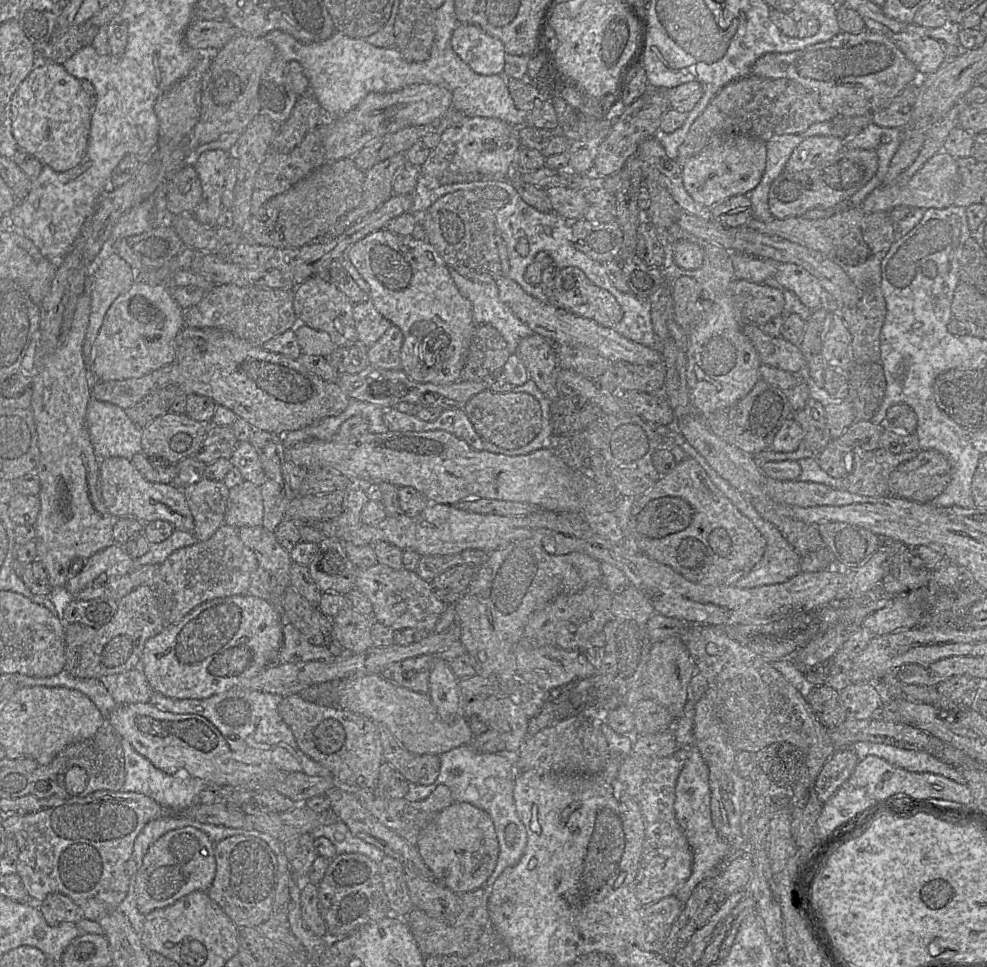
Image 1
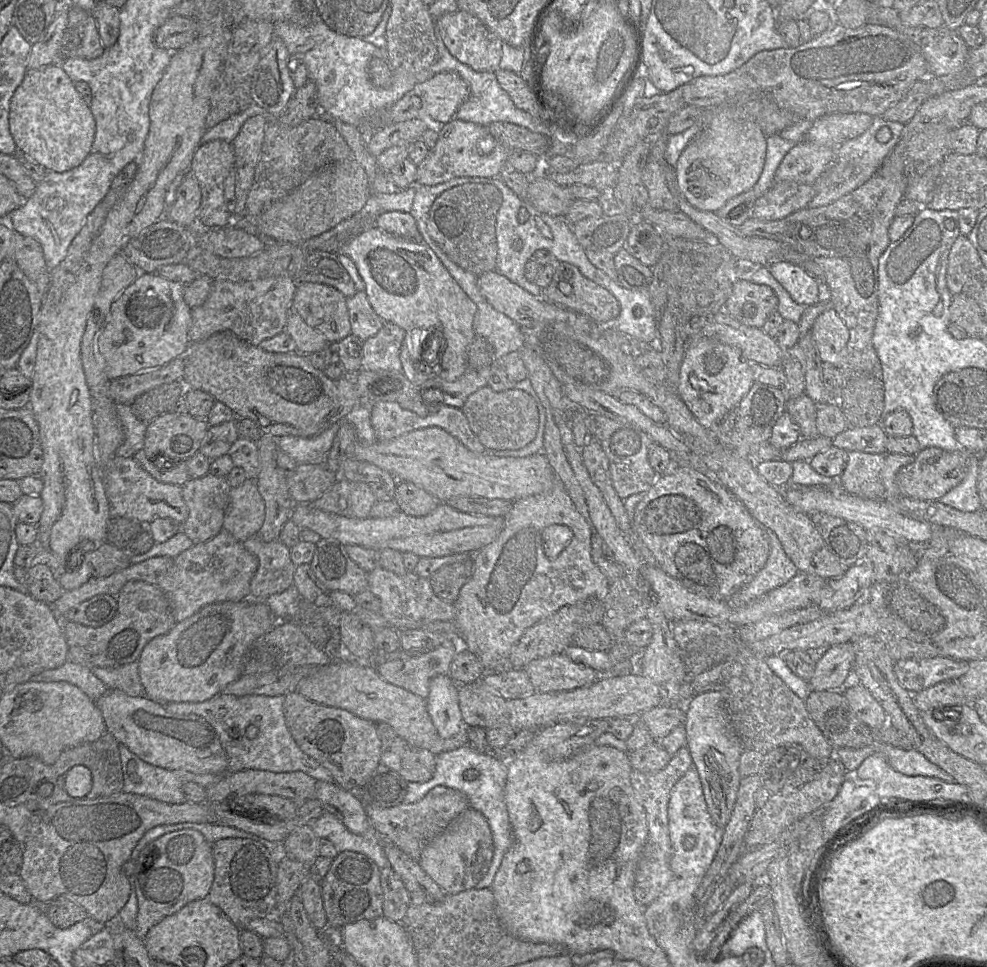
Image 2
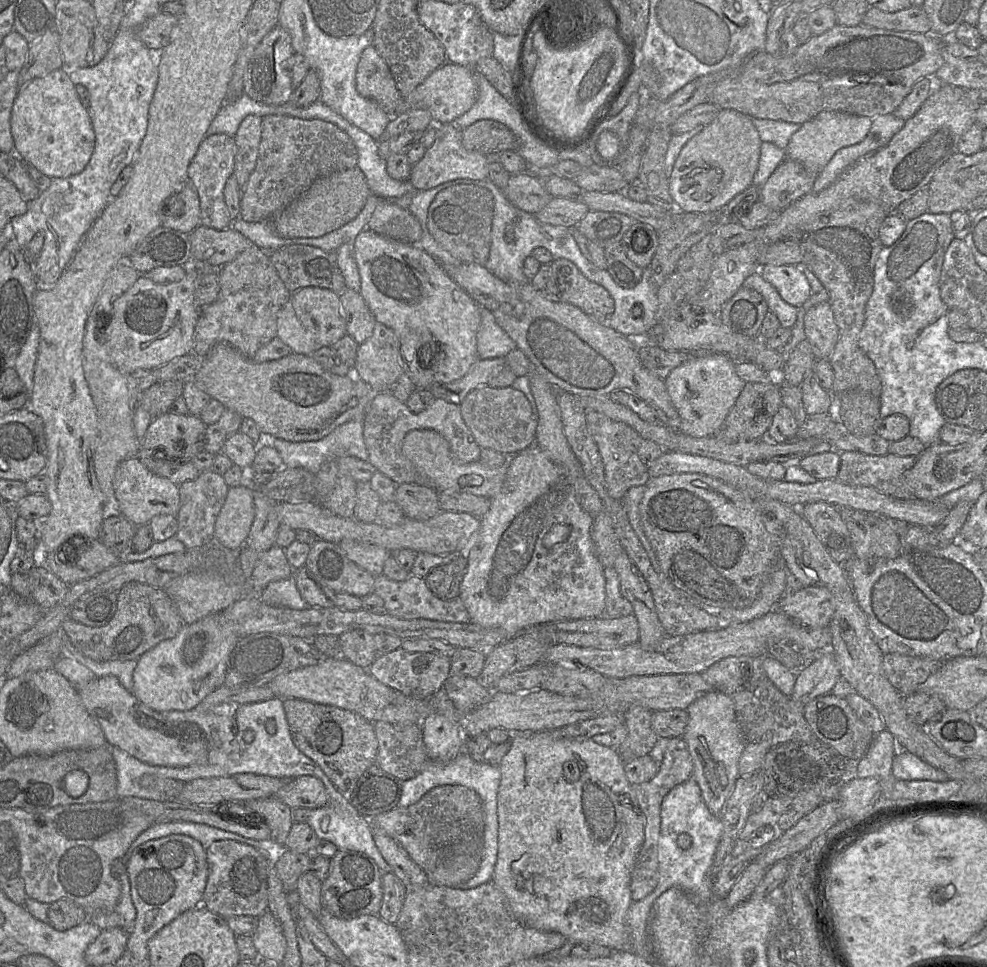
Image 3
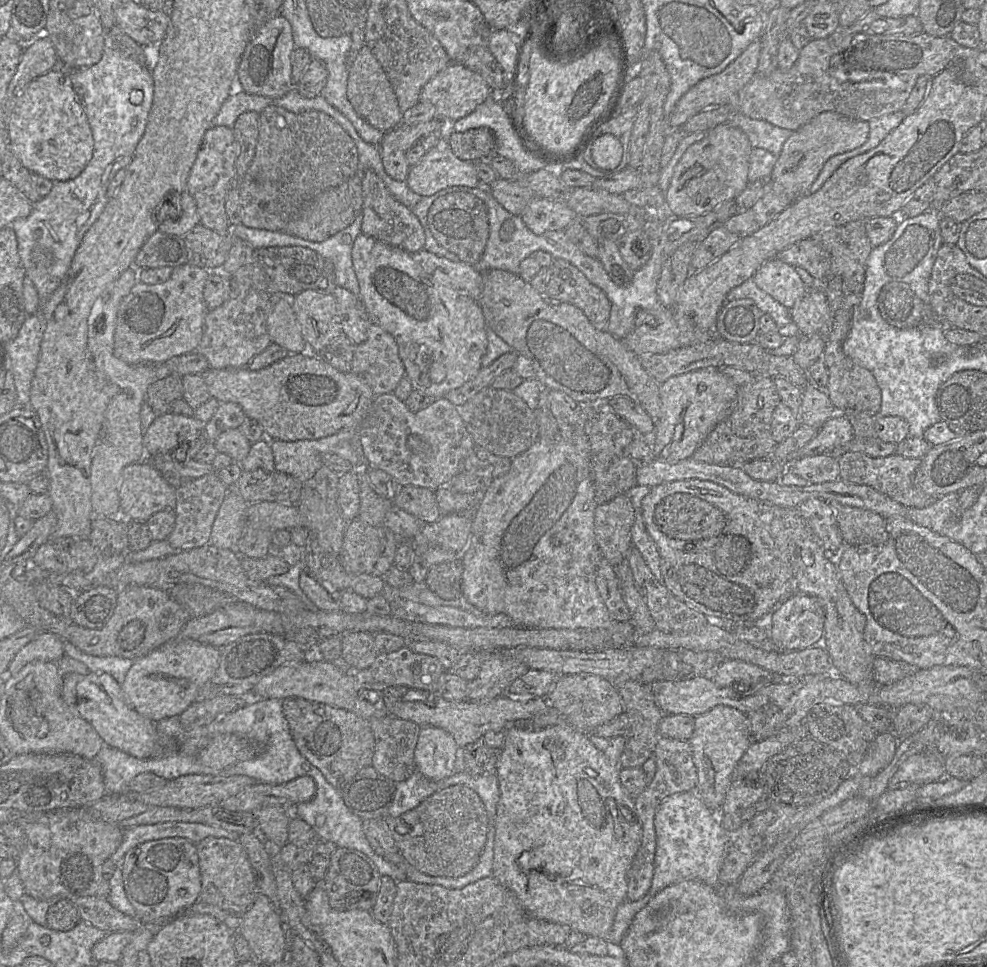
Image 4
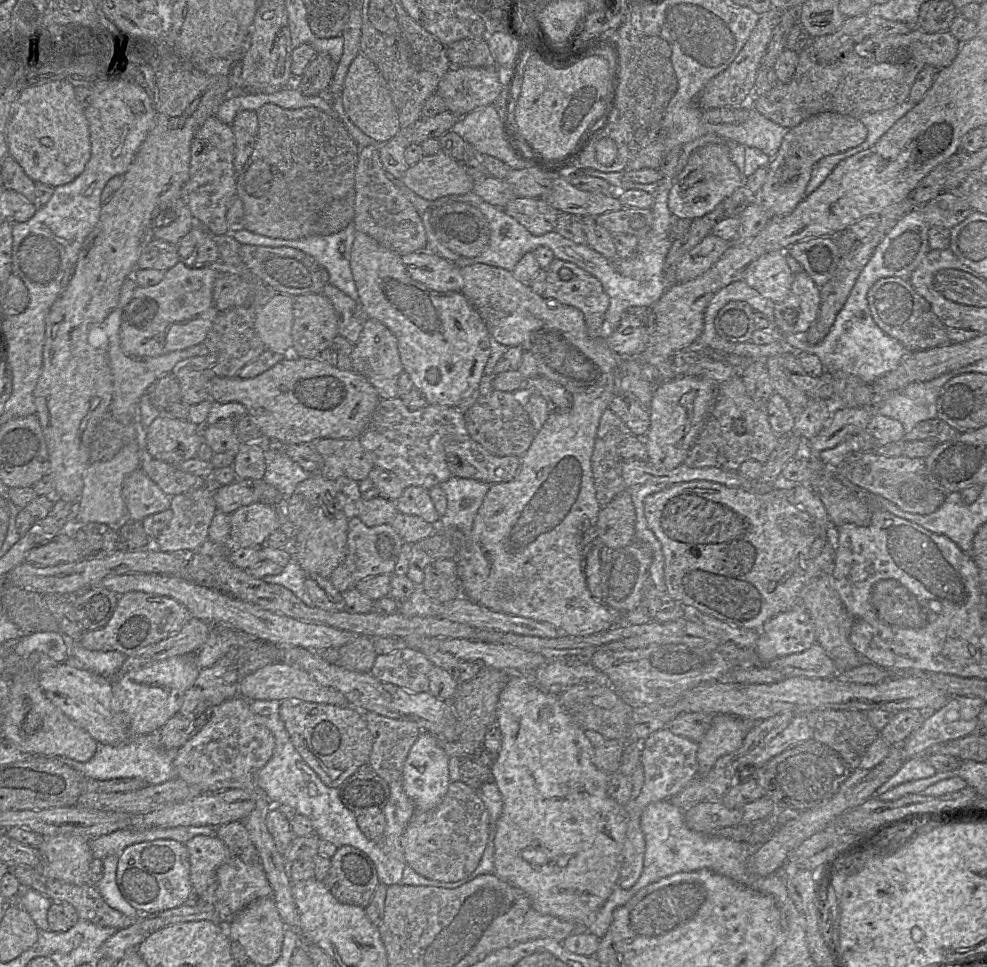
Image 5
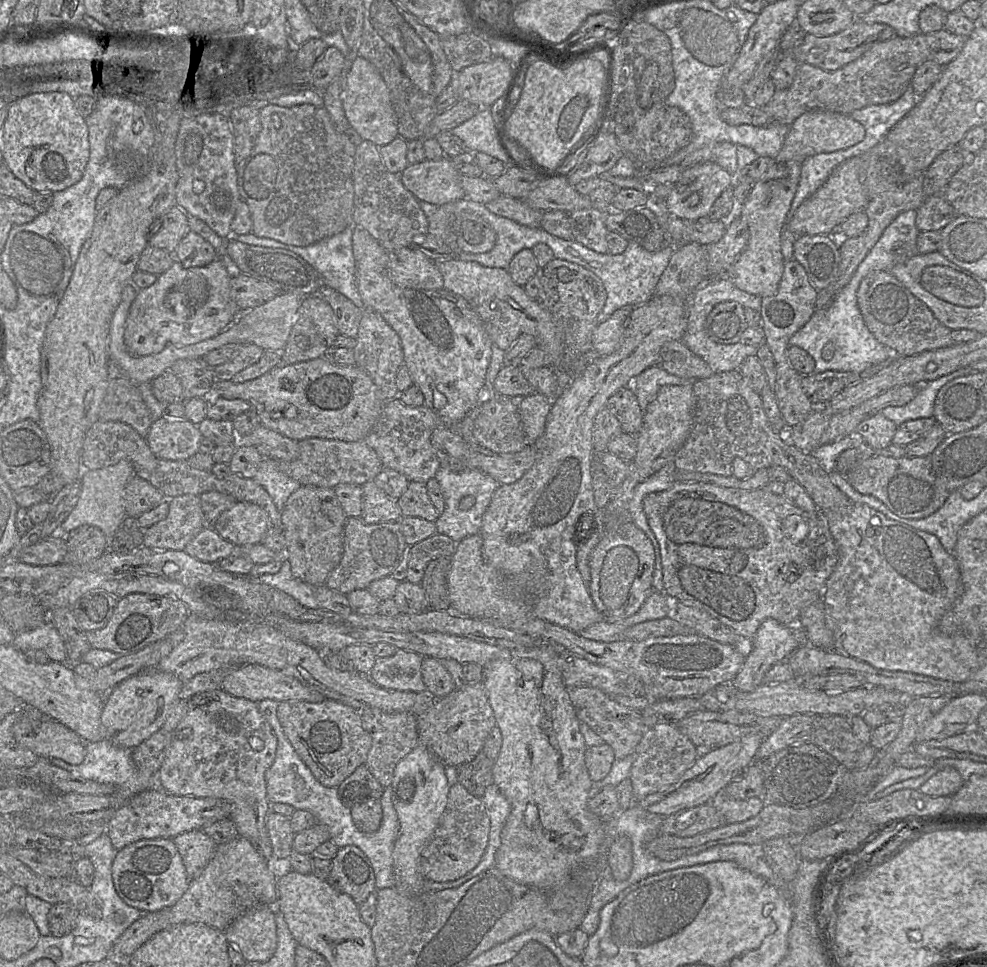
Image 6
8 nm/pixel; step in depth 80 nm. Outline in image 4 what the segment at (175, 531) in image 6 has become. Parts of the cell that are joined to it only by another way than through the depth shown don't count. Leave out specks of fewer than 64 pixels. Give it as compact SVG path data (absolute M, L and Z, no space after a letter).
M215 472L184 481L176 488L175 527L166 539L175 549L191 550L210 544L212 526L228 492Z

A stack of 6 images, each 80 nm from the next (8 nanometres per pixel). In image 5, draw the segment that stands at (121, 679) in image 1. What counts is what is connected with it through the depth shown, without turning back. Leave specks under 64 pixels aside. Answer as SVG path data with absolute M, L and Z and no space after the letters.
M79 643L73 644L69 656L80 660L85 669L108 678L117 677L126 656L117 651L92 651L83 648Z

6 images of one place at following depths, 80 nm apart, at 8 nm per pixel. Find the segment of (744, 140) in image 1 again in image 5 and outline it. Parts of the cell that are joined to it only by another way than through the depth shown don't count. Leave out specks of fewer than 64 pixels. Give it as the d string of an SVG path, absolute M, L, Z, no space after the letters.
M708 144L690 155L685 167L674 179L668 194L668 207L678 218L699 218L711 212L743 184L745 178L732 162L728 145Z

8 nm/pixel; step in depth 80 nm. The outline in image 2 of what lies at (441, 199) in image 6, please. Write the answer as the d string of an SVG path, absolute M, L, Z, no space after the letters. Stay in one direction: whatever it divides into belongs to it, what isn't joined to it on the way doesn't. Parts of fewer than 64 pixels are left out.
M453 118L447 124L432 126L439 127L439 138L435 147L430 149L427 157L417 166L417 183L434 186L459 177L497 178L507 165L510 150L491 135L487 126L461 121L456 118Z

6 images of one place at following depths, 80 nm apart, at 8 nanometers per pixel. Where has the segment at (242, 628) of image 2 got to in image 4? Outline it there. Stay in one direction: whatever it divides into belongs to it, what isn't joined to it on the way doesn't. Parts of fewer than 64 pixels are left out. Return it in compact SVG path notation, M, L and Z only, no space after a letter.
M192 639L172 640L134 664L121 685L132 707L152 721L179 716L196 702L199 689L215 674L220 649Z

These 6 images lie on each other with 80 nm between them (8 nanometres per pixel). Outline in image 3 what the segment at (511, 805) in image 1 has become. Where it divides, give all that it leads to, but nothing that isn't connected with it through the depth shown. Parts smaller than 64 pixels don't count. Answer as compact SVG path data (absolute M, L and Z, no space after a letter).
M459 752L457 756L448 762L435 762L428 760L423 769L414 778L402 782L399 807L407 807L415 804L431 789L443 785L462 785L475 791L482 802L484 813L484 832L482 860L477 873L466 883L459 886L460 889L471 889L492 881L495 865L498 857L498 814L497 795L501 783L500 767L484 762L476 762L466 752Z

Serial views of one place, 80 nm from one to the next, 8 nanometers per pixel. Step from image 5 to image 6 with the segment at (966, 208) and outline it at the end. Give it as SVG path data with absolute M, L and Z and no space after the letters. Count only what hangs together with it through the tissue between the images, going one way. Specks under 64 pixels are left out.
M941 194L926 197L916 212L916 226L920 232L940 231L958 216Z

